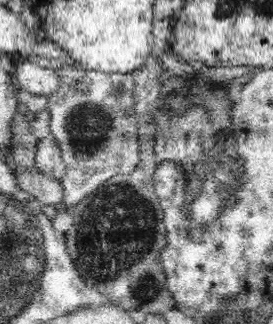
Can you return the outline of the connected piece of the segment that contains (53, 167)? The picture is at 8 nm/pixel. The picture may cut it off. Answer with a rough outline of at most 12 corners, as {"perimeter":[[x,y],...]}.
{"perimeter":[[51,133],[38,139],[35,167],[60,180],[67,170]]}

